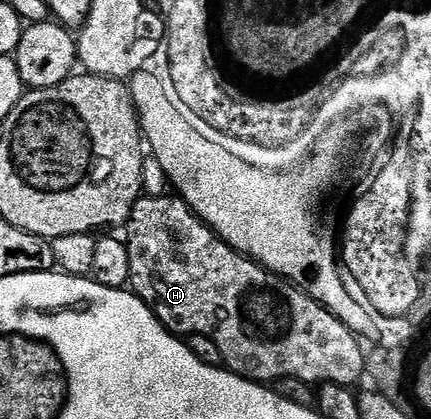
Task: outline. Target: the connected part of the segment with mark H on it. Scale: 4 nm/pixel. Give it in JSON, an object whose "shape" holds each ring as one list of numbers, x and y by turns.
{"shape":[[164,195,161,197,140,196,136,201,131,217,125,226,125,240,127,250,129,251,129,271,131,279,130,288,135,296,140,297,148,307,155,313,155,318,166,329,170,329,176,335,205,335,209,339,213,339,213,343,217,343,217,347,221,350,223,356,223,365,230,372,237,374,239,377,245,377,249,381,256,383,274,383,280,381,282,377,292,377,293,379,305,379,312,383,337,383,348,387,354,386,354,381,364,376,365,373,365,349,362,349,360,338,352,333,349,327,345,327,345,323,341,323,341,319,337,319,337,315,333,315,328,309,316,303,313,298,304,293,302,289,292,285,291,282,283,280,275,273,270,273,268,269,258,265,256,261,250,257,244,257,242,253,238,253,233,247,229,247,213,232,210,227,185,202,175,195]]}

